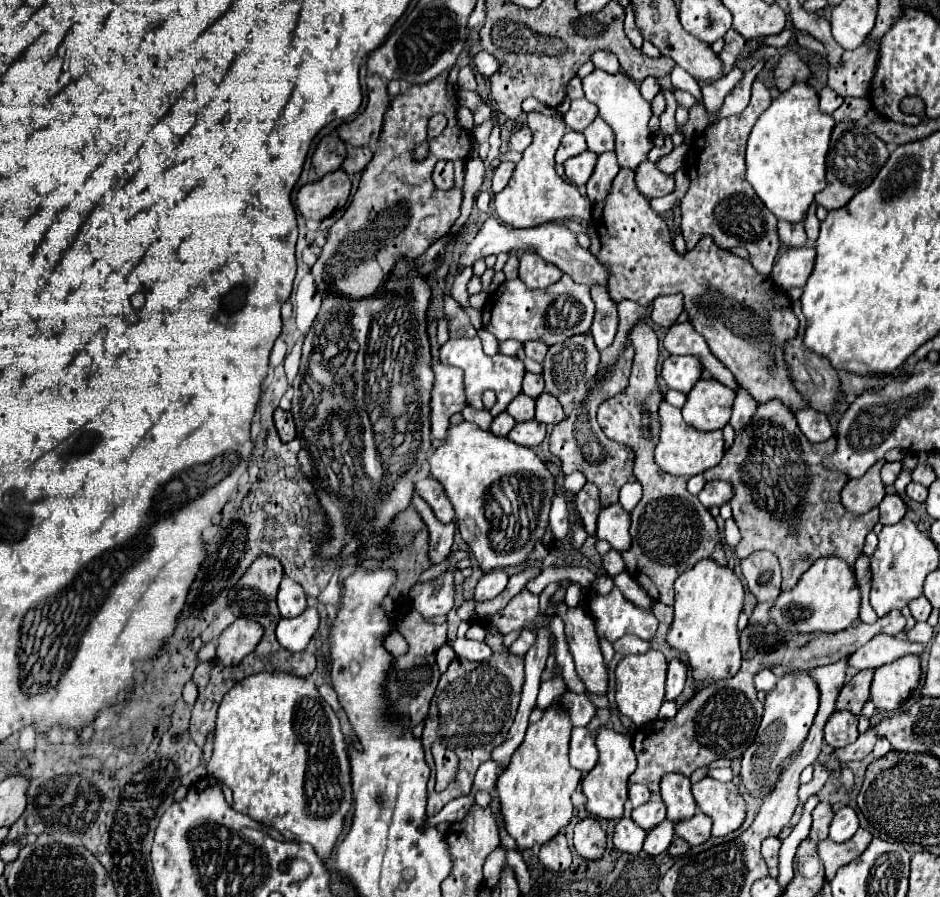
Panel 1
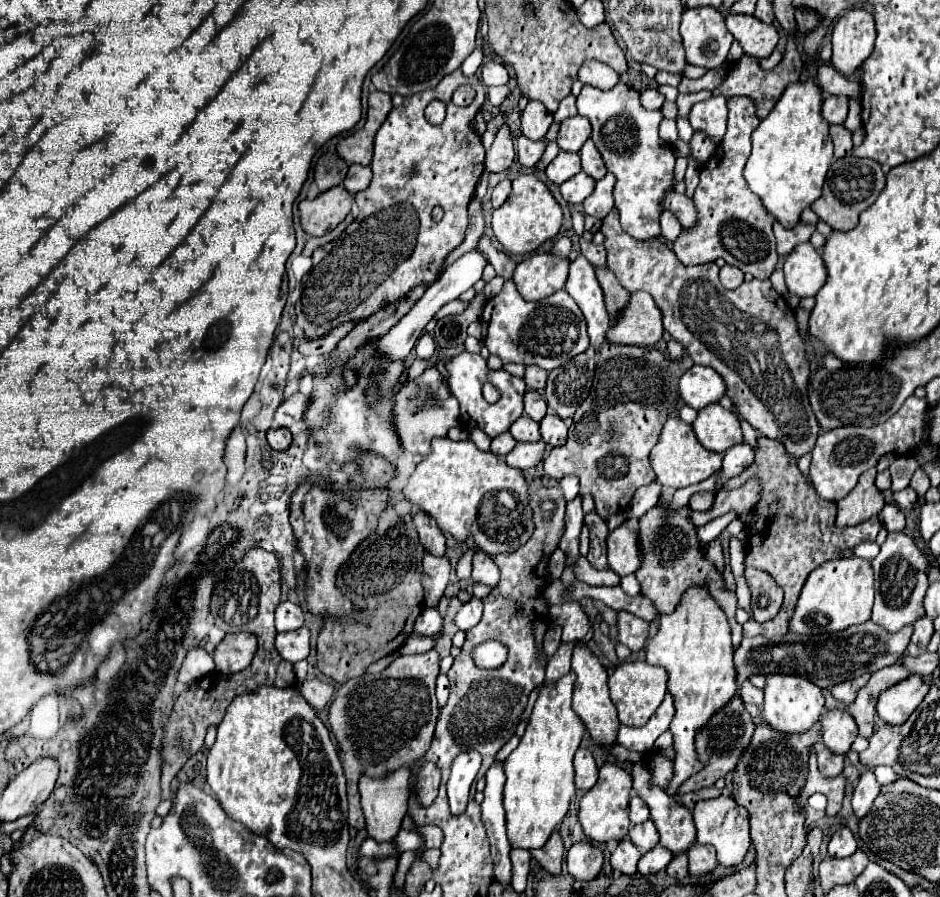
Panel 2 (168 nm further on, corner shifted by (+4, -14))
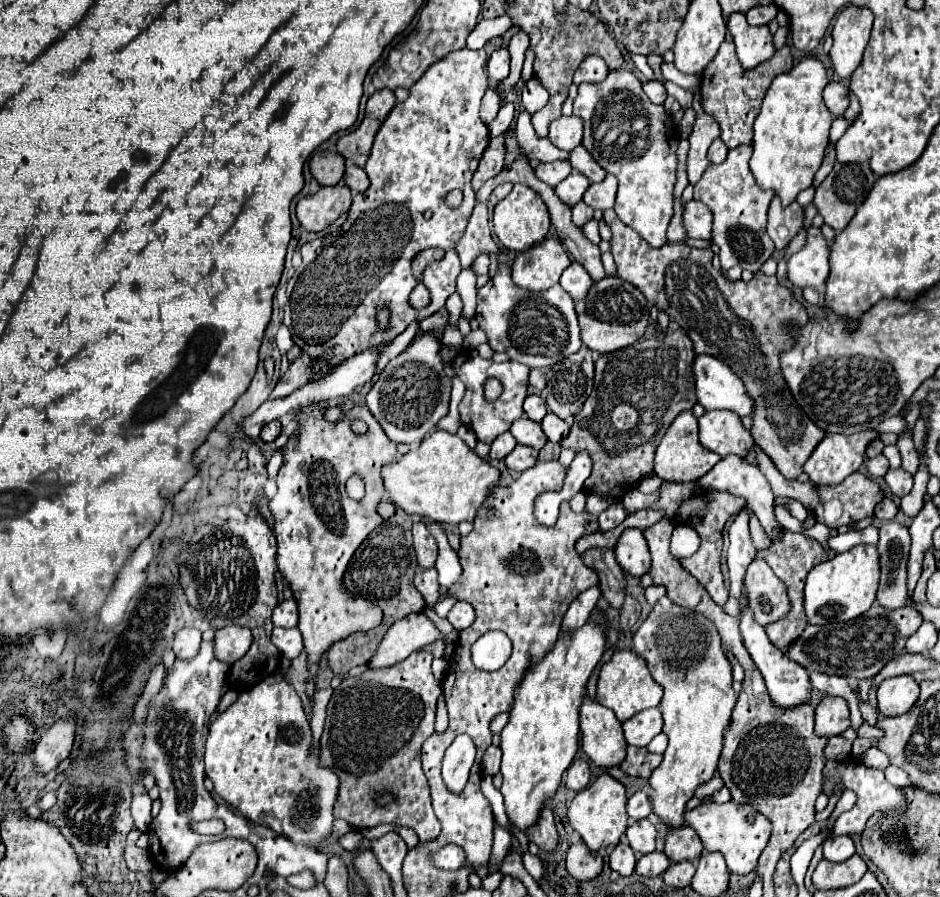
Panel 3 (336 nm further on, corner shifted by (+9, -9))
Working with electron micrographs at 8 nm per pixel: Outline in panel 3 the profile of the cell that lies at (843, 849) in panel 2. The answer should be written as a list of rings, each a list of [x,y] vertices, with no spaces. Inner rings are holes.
[[[830,835],[824,843],[822,843],[822,847],[824,847],[824,857],[828,859],[828,861],[834,861],[834,863],[838,863],[838,861],[846,861],[848,857],[852,857],[856,851],[854,851],[854,841],[852,841],[852,837],[850,835]]]

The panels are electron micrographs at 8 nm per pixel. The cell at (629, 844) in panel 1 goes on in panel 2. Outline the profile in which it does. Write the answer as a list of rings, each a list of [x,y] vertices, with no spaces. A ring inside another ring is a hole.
[[[625,838],[619,842],[617,850],[611,854],[611,866],[613,866],[613,870],[619,870],[627,876],[633,876],[637,872],[639,858],[641,858],[639,848],[629,838]]]

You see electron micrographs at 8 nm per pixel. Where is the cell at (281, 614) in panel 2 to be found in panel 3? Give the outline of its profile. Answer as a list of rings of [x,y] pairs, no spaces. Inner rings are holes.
[[[294,599],[282,601],[272,613],[274,627],[296,627],[298,625],[298,605]]]

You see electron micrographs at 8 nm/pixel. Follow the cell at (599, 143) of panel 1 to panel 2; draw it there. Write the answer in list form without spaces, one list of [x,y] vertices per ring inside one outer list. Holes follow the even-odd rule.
[[[587,140],[583,144],[583,148],[579,150],[579,156],[581,156],[583,172],[589,174],[593,180],[601,180],[607,174],[603,158],[601,158],[601,154],[597,152],[597,148],[595,148],[595,144],[591,140]]]

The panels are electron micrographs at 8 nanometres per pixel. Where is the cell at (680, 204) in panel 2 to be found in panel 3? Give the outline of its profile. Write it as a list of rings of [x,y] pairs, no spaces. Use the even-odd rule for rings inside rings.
[[[686,201],[682,211],[682,225],[686,229],[686,235],[692,239],[710,239],[712,229],[712,217],[710,209],[698,201]]]

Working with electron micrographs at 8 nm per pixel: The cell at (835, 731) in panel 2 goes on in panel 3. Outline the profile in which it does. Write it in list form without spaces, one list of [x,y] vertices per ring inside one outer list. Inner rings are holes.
[[[824,697],[816,707],[814,731],[820,737],[842,735],[850,727],[850,711],[842,697]]]

